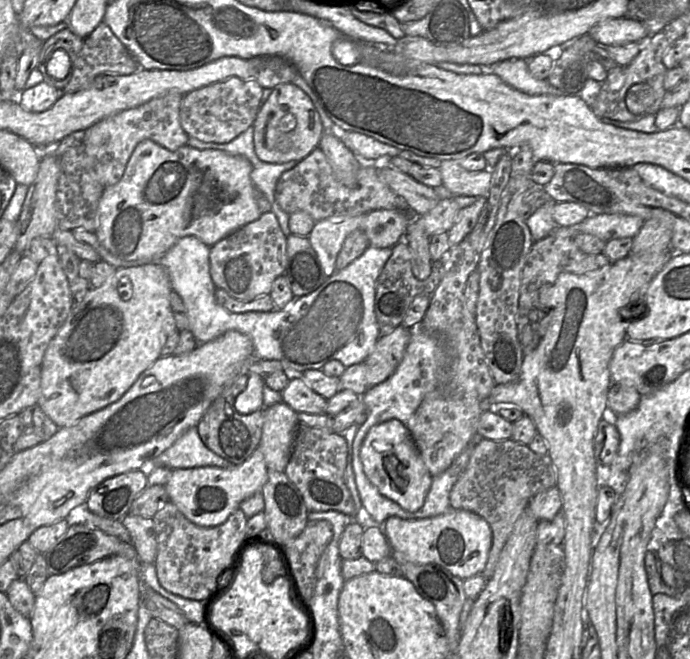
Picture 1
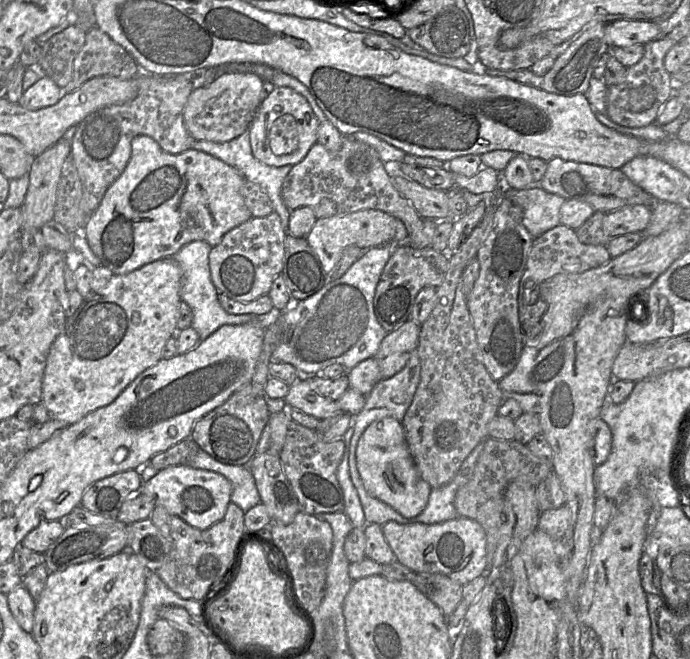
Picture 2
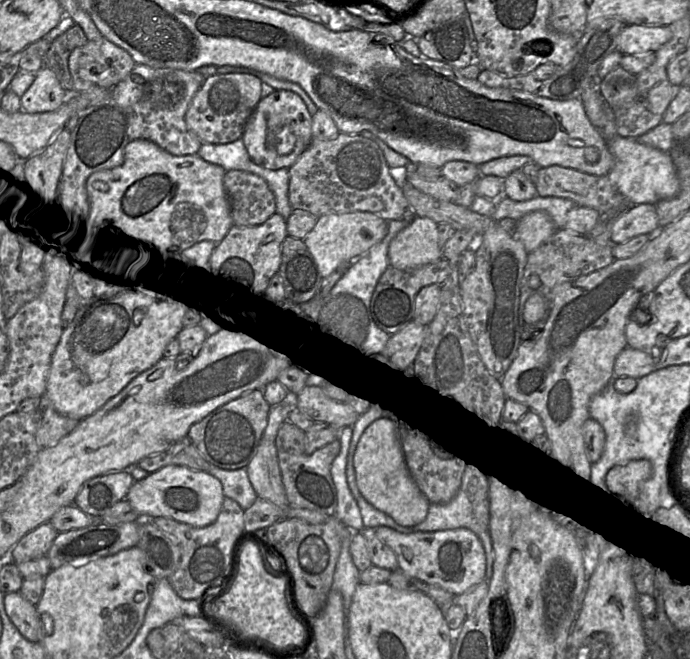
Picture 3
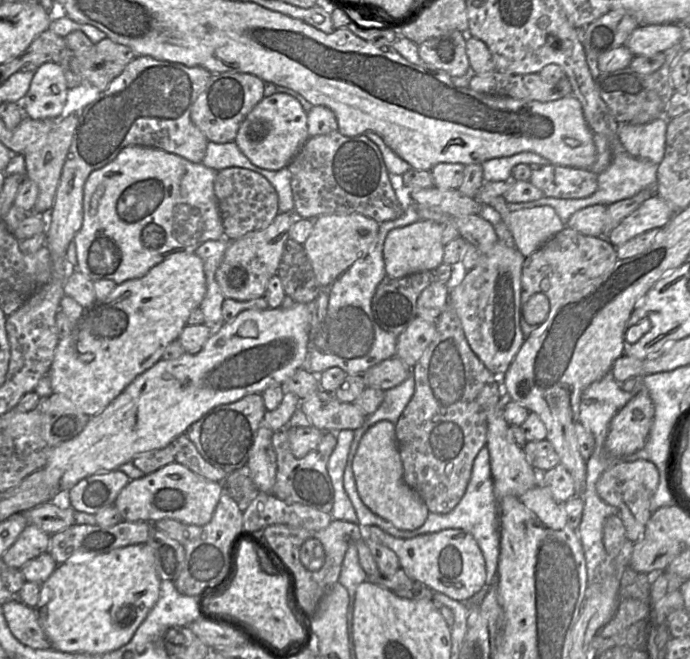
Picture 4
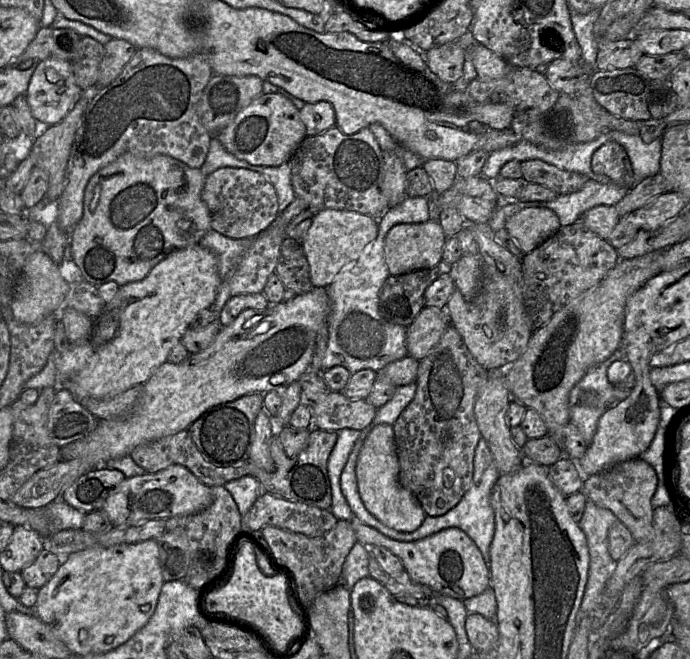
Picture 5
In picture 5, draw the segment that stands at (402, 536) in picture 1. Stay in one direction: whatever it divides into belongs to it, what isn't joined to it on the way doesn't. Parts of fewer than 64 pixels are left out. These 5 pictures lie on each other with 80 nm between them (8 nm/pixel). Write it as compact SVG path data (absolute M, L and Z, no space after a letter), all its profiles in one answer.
M353 517L350 520L357 542L381 546L397 556L413 582L430 587L435 593L464 601L490 587L490 570L474 541L459 528L447 528L426 538L402 542L393 540Z

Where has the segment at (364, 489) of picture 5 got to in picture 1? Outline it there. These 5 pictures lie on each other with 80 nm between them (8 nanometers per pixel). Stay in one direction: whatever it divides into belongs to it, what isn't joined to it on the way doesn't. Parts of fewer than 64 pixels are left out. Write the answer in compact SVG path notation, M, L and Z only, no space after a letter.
M391 419L372 426L361 445L360 459L365 475L383 496L408 512L416 512L423 506L431 487L432 475L407 426L400 420Z

